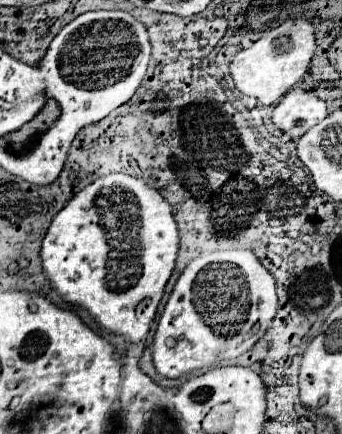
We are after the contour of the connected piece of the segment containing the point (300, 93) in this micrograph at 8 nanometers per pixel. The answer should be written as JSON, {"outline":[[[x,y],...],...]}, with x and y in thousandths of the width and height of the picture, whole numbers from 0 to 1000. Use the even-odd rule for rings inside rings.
{"outline":[[[848,207],[795,258],[795,281],[854,323],[889,313],[953,272],[953,235],[895,207]]]}

